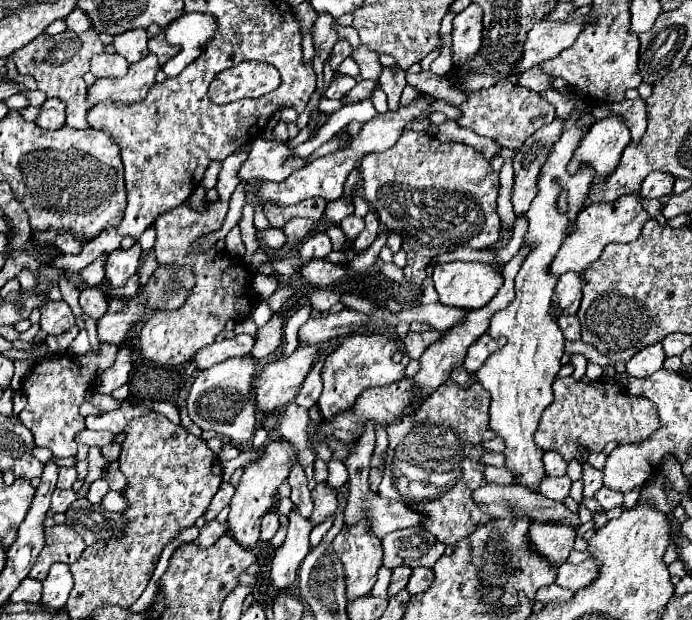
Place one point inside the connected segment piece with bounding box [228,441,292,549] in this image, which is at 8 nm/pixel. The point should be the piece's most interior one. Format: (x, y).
(254, 497)

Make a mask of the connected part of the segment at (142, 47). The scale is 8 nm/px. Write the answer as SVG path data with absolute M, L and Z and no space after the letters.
M132 29L114 37L114 49L116 53L124 55L128 63L136 63L144 55L148 55L146 41L148 41L146 29Z

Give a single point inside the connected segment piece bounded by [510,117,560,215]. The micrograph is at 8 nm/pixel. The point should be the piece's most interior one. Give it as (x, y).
(527, 160)

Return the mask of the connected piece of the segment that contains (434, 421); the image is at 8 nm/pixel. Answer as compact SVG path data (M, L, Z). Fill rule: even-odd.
M446 381L414 415L388 427L390 445L378 495L396 499L420 513L424 517L420 525L434 533L444 545L456 545L474 533L482 521L482 509L472 499L472 493L488 483L484 479L486 465L482 463L482 455L486 449L482 443L496 437L490 429L488 405L490 395L480 383L464 389Z

